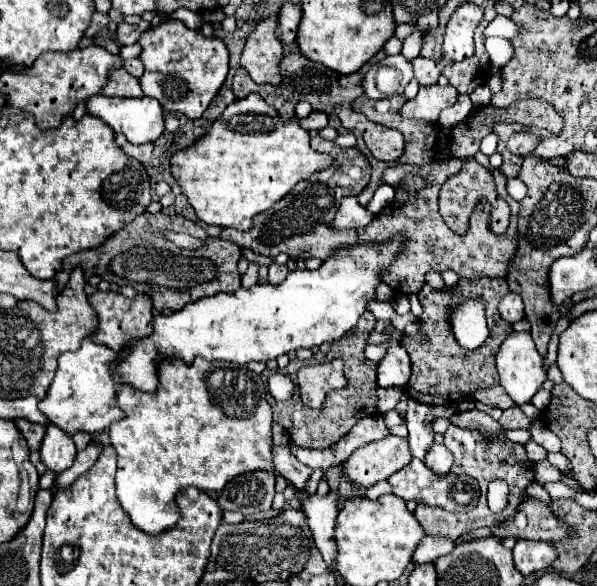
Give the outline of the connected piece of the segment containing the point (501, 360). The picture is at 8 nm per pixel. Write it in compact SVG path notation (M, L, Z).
M512 332L506 342L500 346L500 352L496 354L496 368L500 374L500 386L506 390L506 394L514 400L516 406L528 404L532 396L542 388L542 384L548 380L544 358L538 354L534 340L528 332Z

